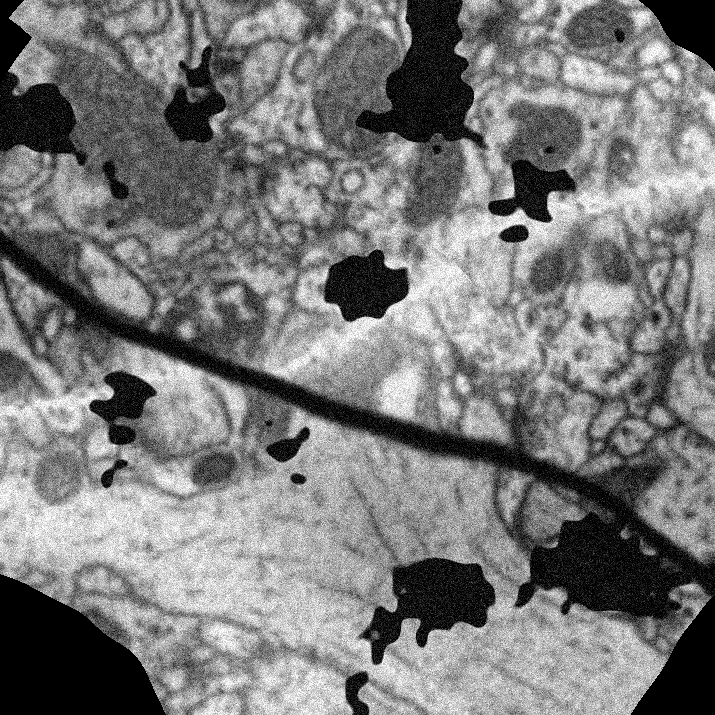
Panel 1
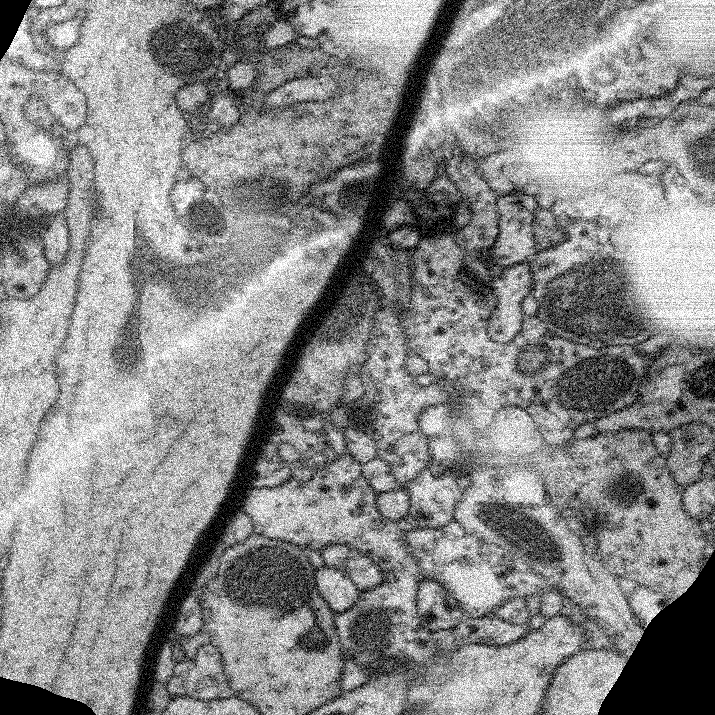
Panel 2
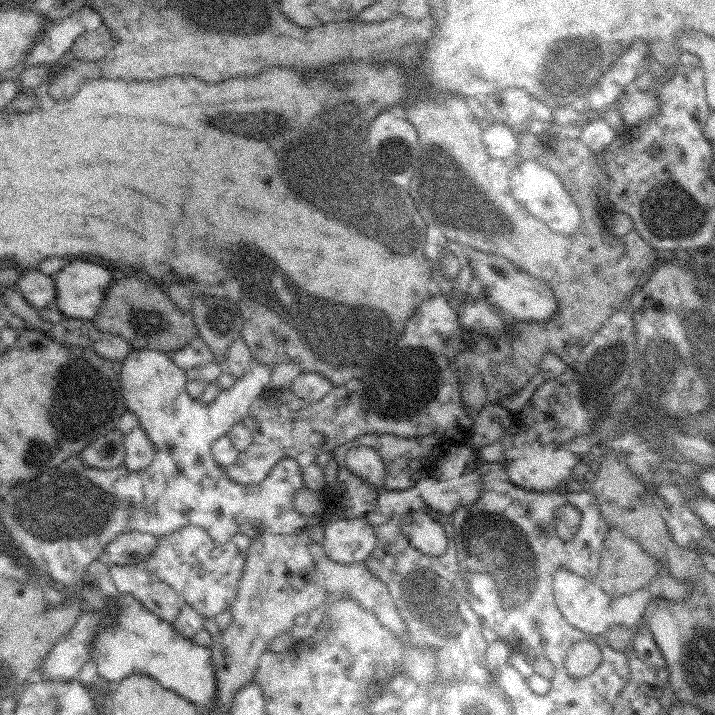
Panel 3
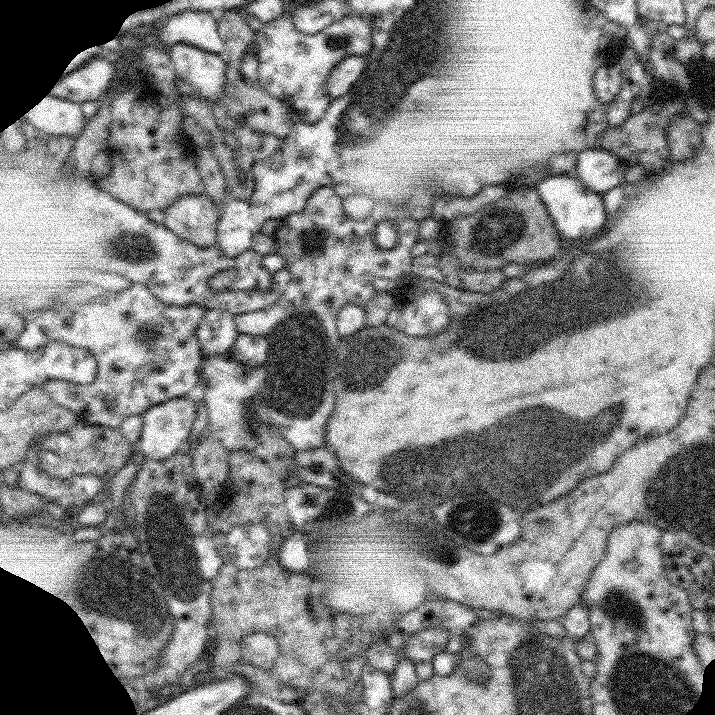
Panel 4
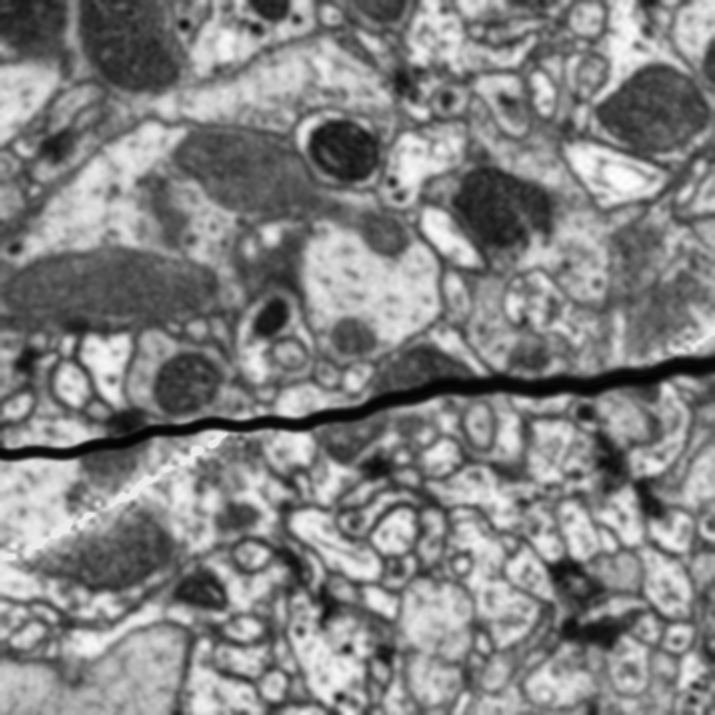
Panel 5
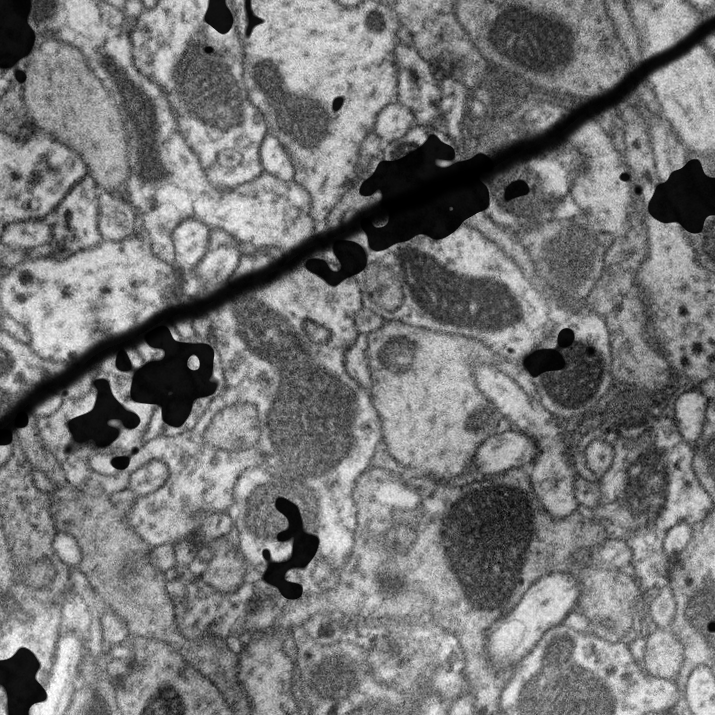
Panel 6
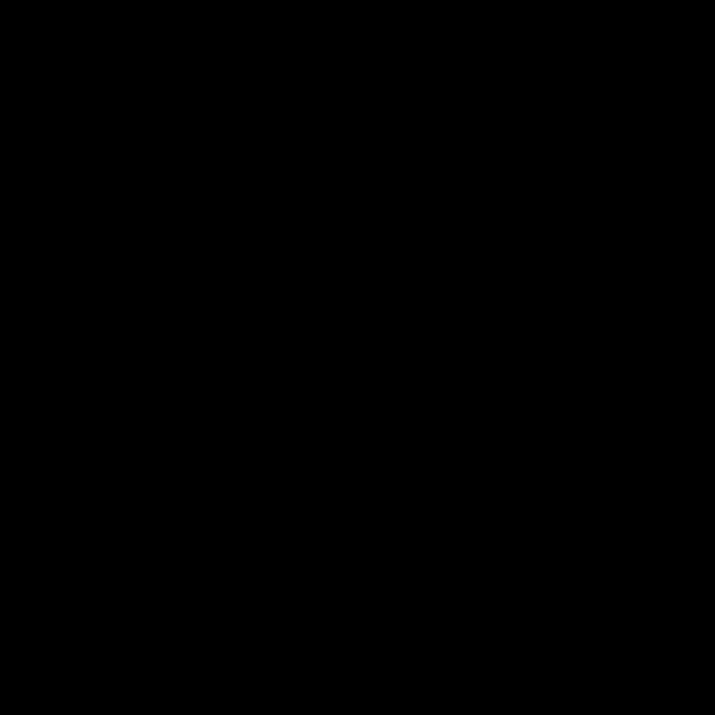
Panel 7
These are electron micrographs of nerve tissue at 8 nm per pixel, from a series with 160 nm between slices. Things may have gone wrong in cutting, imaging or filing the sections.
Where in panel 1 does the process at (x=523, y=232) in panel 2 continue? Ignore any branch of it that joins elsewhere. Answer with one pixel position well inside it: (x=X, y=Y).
(x=289, y=196)

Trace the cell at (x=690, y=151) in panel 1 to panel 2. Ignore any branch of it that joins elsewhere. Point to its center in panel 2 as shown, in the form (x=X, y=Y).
(x=650, y=606)

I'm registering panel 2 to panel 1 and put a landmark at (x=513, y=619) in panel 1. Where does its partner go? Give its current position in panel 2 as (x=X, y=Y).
(x=148, y=559)

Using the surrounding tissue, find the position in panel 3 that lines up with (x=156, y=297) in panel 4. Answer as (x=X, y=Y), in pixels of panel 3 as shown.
(x=454, y=559)

